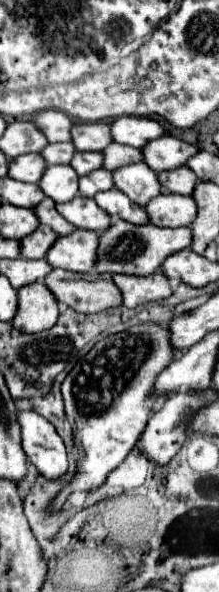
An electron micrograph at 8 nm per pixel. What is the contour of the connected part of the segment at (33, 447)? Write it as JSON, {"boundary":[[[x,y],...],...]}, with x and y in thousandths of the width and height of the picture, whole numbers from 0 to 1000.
{"boundary":[[[160,694],[87,698],[87,718],[105,758],[169,796],[224,813],[288,806],[306,799],[306,765],[251,721]]]}

